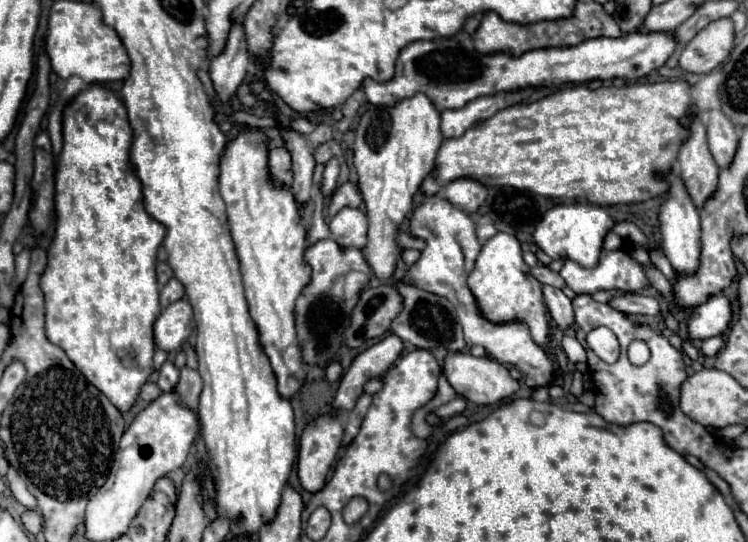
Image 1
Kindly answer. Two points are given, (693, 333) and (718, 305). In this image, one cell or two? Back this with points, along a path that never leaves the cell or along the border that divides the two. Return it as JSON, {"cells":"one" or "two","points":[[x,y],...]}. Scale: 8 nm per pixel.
{"cells":"one","points":[[705,320]]}

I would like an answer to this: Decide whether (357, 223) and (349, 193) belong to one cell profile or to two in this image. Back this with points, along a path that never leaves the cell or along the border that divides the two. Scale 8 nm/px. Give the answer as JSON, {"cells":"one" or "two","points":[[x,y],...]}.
{"cells":"two","points":[[328,219],[331,219],[332,217],[334,217],[334,215],[337,215],[342,209],[344,209],[344,207],[360,208]]}

